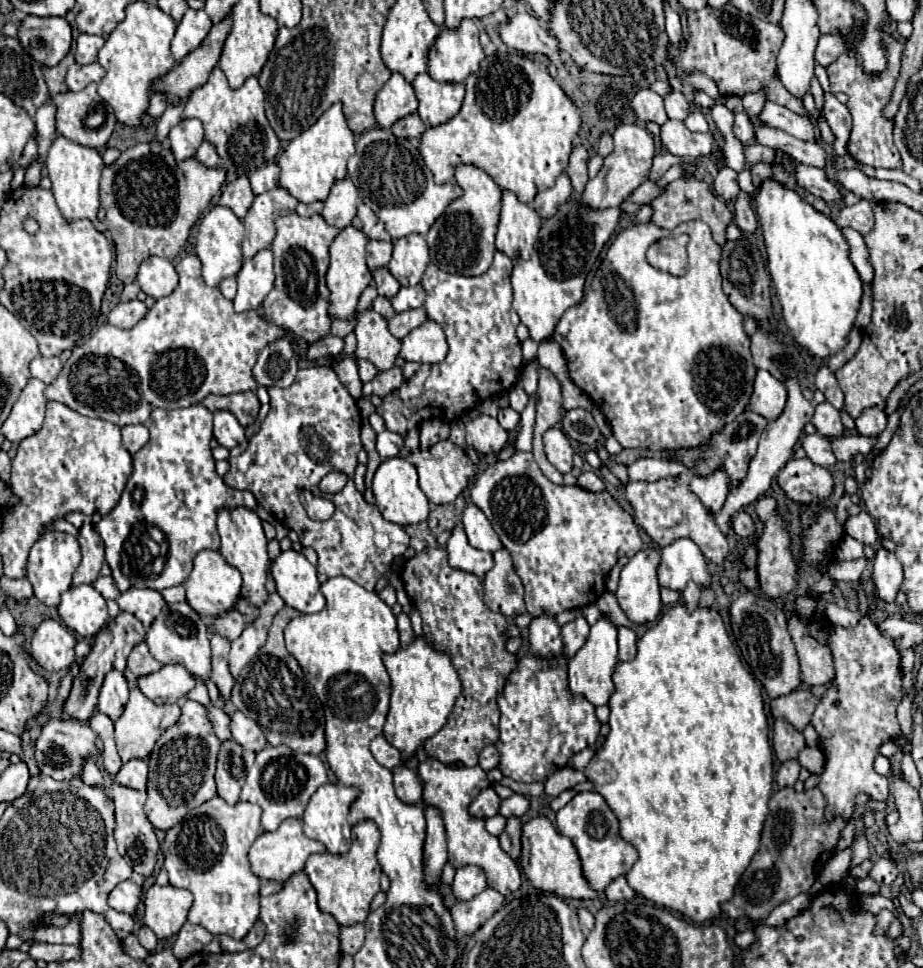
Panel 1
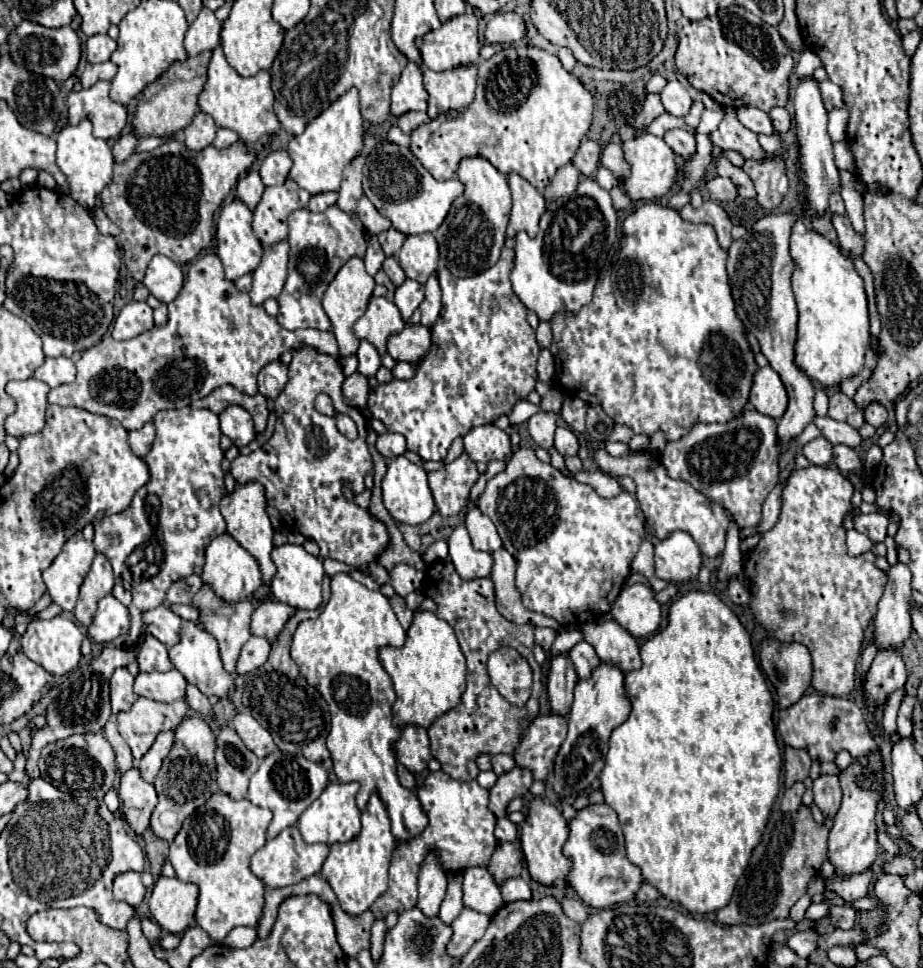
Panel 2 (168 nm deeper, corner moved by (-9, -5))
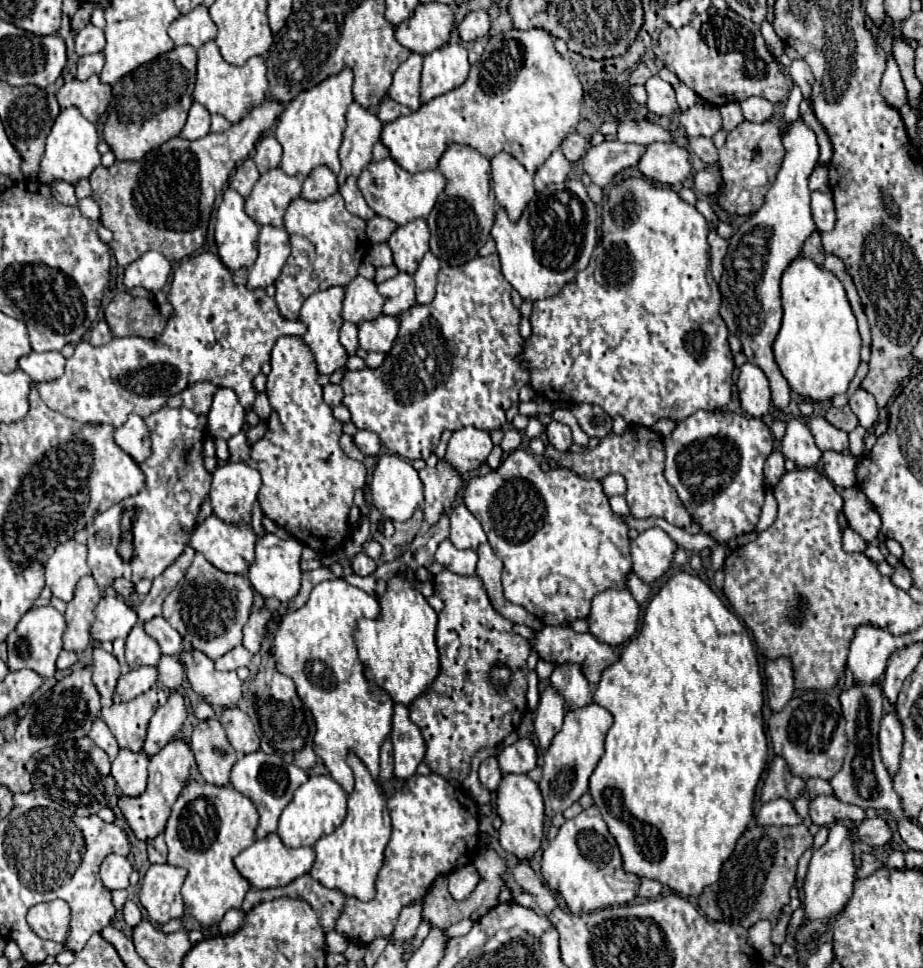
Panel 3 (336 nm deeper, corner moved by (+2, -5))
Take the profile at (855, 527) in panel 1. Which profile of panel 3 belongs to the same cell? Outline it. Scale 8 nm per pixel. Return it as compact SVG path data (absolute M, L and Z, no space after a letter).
M857 487L843 489L841 497L845 501L843 513L847 517L849 527L857 531L867 543L871 543L877 537L881 527L881 519L877 511L873 511L873 505L869 503L869 499L865 499L865 493Z

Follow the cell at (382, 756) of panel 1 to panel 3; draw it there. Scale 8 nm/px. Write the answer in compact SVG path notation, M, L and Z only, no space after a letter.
M399 703L393 707L391 743L395 757L395 777L409 779L409 775L415 775L417 765L423 761L425 739L419 727L409 719L409 709Z

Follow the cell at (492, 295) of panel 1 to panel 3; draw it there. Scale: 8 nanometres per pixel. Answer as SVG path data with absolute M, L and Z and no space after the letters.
M491 253L487 257L477 257L469 263L465 263L465 267L441 267L439 275L437 275L437 295L429 305L413 305L409 311L405 311L405 315L399 315L401 319L401 327L399 327L399 335L397 335L397 343L393 345L393 349L385 355L385 363L379 369L365 369L365 371L347 371L343 375L341 387L345 391L345 407L349 407L351 411L351 421L357 425L357 429L369 429L375 431L381 437L383 447L387 447L391 453L397 453L405 459L429 459L429 455L435 451L439 437L445 429L449 431L457 431L465 425L473 425L477 429L485 429L485 431L493 431L493 429L501 429L501 425L505 423L505 411L513 405L519 405L519 389L523 385L529 385L529 369L525 367L525 359L521 359L525 343L523 337L519 335L519 323L521 323L521 313L519 309L513 307L511 303L511 287L509 283L505 283L505 277L501 275L499 269L499 255Z

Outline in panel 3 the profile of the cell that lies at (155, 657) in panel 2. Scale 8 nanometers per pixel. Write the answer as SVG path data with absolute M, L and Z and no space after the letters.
M137 623L133 631L127 635L125 659L131 669L141 665L157 665L161 659L161 649L153 637L143 631L143 625Z

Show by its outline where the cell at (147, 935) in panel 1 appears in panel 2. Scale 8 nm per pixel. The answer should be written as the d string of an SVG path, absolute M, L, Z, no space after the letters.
M142 919L142 931L148 937L148 941L158 941L160 933L162 933L160 925L156 921L152 921L152 919Z

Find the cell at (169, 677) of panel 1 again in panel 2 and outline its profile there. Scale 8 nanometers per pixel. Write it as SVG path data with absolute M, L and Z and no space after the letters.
M176 669L166 671L166 673L160 673L160 671L138 673L136 683L134 683L134 693L138 697L148 697L154 701L170 703L176 699L184 699L186 679Z

